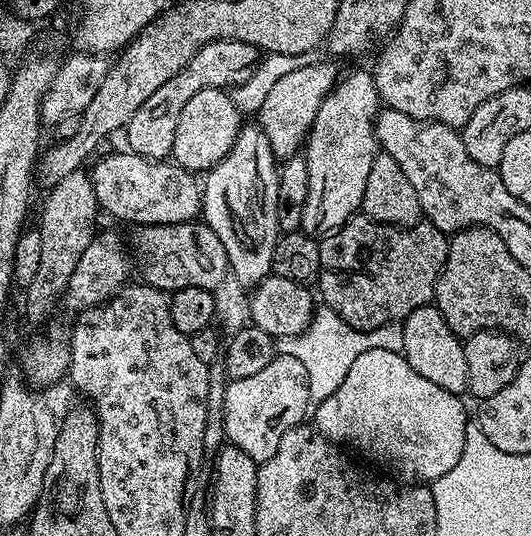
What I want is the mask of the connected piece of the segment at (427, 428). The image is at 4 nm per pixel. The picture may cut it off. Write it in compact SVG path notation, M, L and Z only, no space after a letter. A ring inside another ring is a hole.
M375 348L358 354L342 386L315 405L314 427L333 442L372 440L397 477L431 482L442 478L462 458L470 412L468 416L460 399L457 393L422 378L401 353Z

